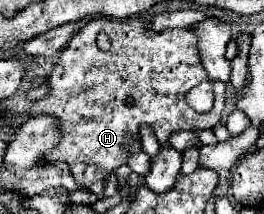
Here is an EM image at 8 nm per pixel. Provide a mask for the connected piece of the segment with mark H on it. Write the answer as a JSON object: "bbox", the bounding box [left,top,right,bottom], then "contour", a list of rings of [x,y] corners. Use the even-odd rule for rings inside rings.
{"bbox":[29,17,225,195],"contour":[[[131,17],[131,19],[93,19],[89,21],[61,51],[59,61],[55,63],[51,75],[49,75],[49,97],[43,97],[41,101],[33,101],[29,115],[43,115],[49,113],[55,117],[55,121],[61,127],[61,141],[57,143],[47,157],[39,161],[39,165],[45,163],[57,163],[65,161],[67,165],[87,165],[87,167],[69,167],[73,179],[79,187],[89,189],[91,193],[99,195],[103,193],[103,179],[107,173],[117,171],[119,165],[127,163],[129,155],[139,151],[141,139],[139,139],[139,127],[143,123],[149,123],[155,131],[161,145],[167,143],[169,135],[181,129],[211,129],[217,121],[221,121],[223,101],[225,101],[225,83],[213,81],[215,85],[215,105],[209,113],[195,113],[185,101],[185,95],[189,89],[197,87],[199,83],[207,81],[207,73],[199,61],[199,49],[197,49],[197,37],[191,29],[167,29],[163,33],[157,33],[149,25],[149,17]],[[99,33],[107,33],[111,39],[111,49],[103,51],[97,47],[95,37]],[[133,97],[133,105],[127,105],[125,99]]]}

